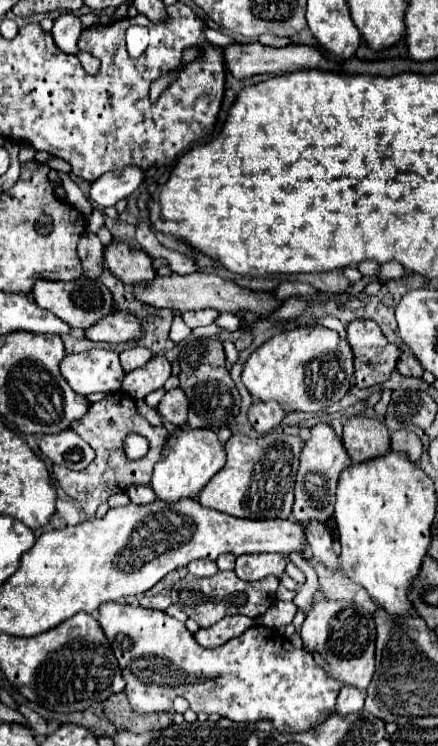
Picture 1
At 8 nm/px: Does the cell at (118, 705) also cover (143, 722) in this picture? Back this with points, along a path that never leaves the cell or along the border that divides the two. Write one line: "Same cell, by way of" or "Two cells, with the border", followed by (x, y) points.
Same cell, by way of (129, 715)

